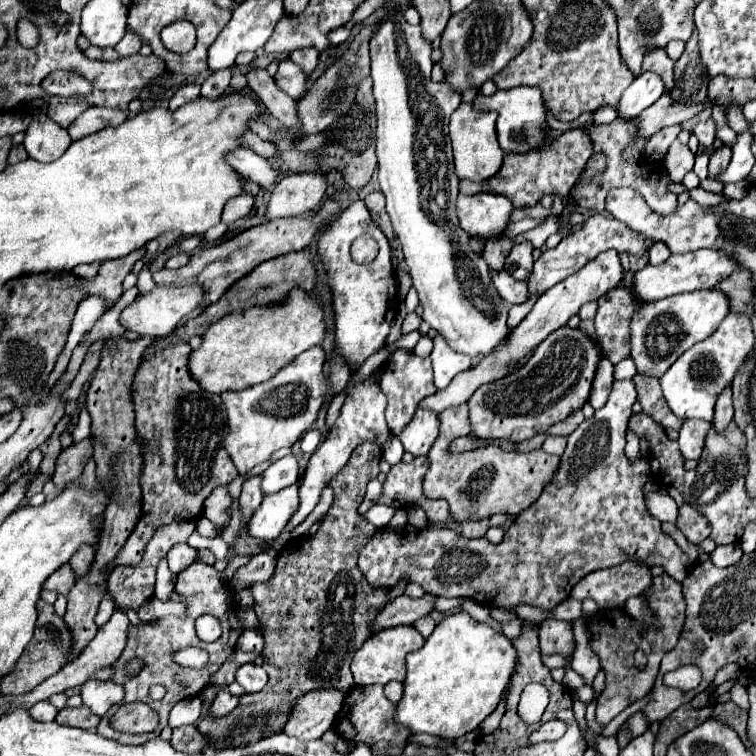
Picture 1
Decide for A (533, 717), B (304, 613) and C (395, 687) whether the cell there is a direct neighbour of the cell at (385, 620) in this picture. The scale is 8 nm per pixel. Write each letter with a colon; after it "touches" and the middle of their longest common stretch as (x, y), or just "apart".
A: apart
B: touches (378, 614)
C: apart

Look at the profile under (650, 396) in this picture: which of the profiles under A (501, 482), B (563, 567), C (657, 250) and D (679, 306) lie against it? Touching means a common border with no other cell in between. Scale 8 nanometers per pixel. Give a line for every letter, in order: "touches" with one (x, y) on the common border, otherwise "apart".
A: apart
B: touches (635, 388)
C: apart
D: touches (648, 375)

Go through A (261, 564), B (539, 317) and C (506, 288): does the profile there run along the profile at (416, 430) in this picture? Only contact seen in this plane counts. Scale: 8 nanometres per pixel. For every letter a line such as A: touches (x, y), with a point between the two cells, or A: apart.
A: apart
B: touches (428, 410)
C: apart

